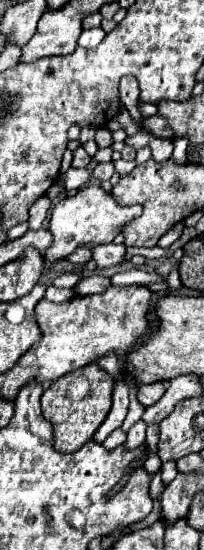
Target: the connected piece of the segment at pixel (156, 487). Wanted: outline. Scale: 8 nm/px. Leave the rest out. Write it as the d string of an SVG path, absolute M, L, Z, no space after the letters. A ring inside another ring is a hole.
M159 470L151 480L151 484L150 484L151 497L160 503L162 492L164 491L164 489L165 489L165 485L161 478L161 470Z

